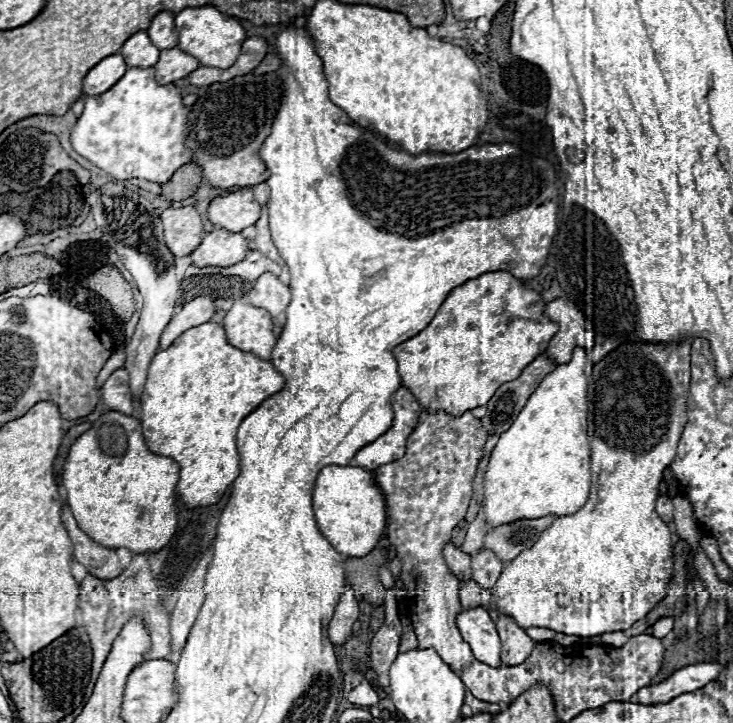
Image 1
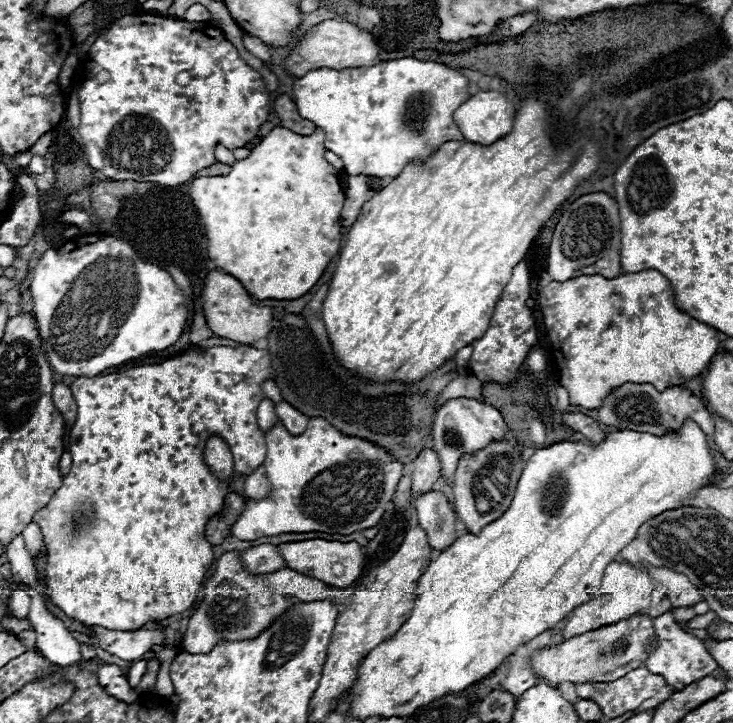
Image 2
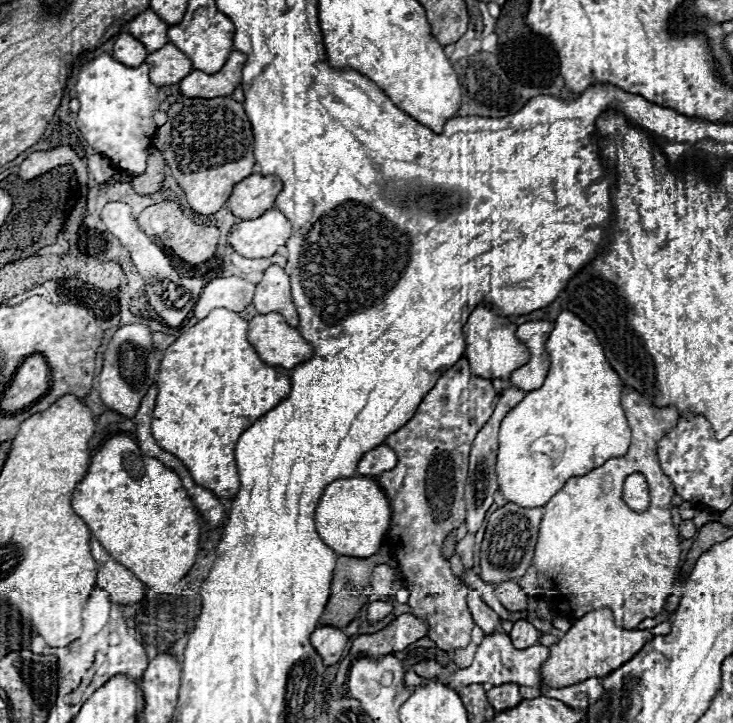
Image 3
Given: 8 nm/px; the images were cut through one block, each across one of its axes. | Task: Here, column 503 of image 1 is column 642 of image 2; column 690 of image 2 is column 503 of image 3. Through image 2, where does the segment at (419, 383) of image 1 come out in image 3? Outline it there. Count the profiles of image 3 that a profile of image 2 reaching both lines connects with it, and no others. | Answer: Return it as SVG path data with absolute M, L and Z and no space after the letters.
M480 304L474 308L474 312L470 314L466 326L464 326L464 334L466 334L466 358L470 360L470 370L476 376L482 378L502 378L506 380L510 376L510 372L514 372L514 368L520 368L522 364L526 364L526 360L530 358L526 346L522 342L516 340L516 324L510 318L498 316L492 308Z

